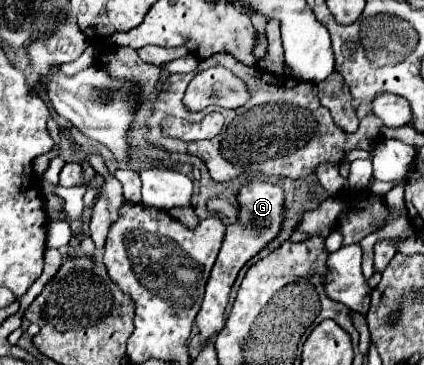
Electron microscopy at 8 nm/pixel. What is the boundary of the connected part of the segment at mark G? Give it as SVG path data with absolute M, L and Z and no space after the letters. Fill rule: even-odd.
M252 178L250 182L238 188L236 200L238 200L238 220L226 228L220 254L206 284L202 308L196 316L196 326L200 328L200 346L204 346L212 336L216 336L224 328L224 310L228 304L230 288L242 266L280 234L284 222L284 190L280 184L272 184L262 178Z

